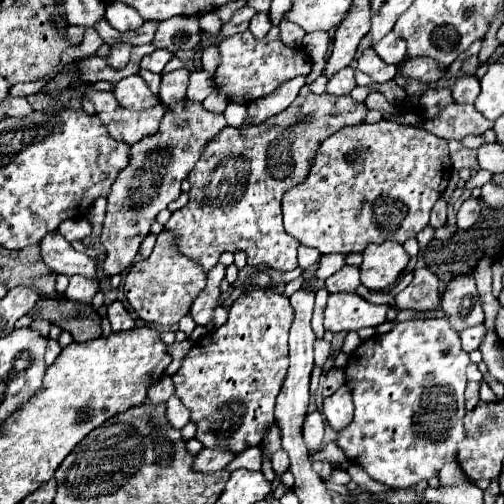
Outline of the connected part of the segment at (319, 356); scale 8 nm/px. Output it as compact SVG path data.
M317 340L315 342L315 366L317 368L323 368L323 364L325 364L325 360L329 358L329 342L325 342L325 340Z

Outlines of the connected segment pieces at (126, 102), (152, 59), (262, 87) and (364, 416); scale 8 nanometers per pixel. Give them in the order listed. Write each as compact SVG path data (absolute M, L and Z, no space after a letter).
M139 74L117 82L113 88L113 94L119 100L119 104L129 110L145 110L145 108L153 108L161 102L159 96L155 96L149 90L149 86L145 84L145 80Z
M163 48L163 50L155 50L155 52L147 54L147 56L141 60L141 68L161 74L161 70L165 68L165 64L167 64L173 56L175 56L175 54L173 54L171 50L165 50L165 48Z
M273 26L263 40L255 40L249 30L229 36L219 44L219 50L221 50L221 64L215 72L215 84L229 96L231 102L237 104L249 104L257 98L263 98L271 94L279 84L295 76L307 76L313 68L313 60L303 50L303 46L289 48L281 42L279 26Z
M445 318L399 322L389 334L377 334L365 340L351 358L359 358L355 378L351 378L355 418L347 430L339 432L339 448L373 480L393 490L413 488L417 482L437 476L445 458L455 454L457 444L463 440L463 392L467 384L465 368L469 366L469 354L463 352L459 334L451 330Z

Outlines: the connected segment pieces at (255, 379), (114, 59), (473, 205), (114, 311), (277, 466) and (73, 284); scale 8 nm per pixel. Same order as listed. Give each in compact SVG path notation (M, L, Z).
M253 288L245 298L239 298L231 310L229 320L209 336L201 338L193 344L187 358L183 360L181 370L173 376L175 394L183 400L183 404L191 410L191 420L197 424L197 440L205 444L205 448L227 448L231 452L243 452L251 446L259 446L267 426L275 422L273 408L275 398L285 382L289 368L289 328L291 328L291 306L289 298L283 296L277 288Z
M123 42L115 44L115 46L111 48L111 54L107 56L107 62L109 62L115 70L125 68L127 62L129 62L129 58L131 58L131 48L133 48L131 44L123 44Z
M475 198L465 200L465 202L461 204L459 212L457 212L457 226L459 226L459 228L463 228L463 230L471 228L471 226L477 222L479 212L481 212L479 200L475 200Z
M117 300L109 306L109 314L107 318L111 320L111 326L113 326L113 332L125 332L125 330L131 330L135 328L135 320L131 318L131 314L125 310L125 306Z
M283 448L277 450L271 460L273 460L273 470L275 470L277 476L281 476L289 468L289 456L287 456L287 452Z
M73 276L69 280L69 288L65 290L65 298L73 300L73 302L81 302L81 304L91 304L91 300L97 292L99 292L97 282L91 282L83 276Z

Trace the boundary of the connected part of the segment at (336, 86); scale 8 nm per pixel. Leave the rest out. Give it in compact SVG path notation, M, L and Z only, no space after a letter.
M343 68L339 74L335 74L329 80L327 92L335 94L335 96L343 96L343 94L349 94L355 86L357 86L357 82L355 82L355 70L353 68Z

